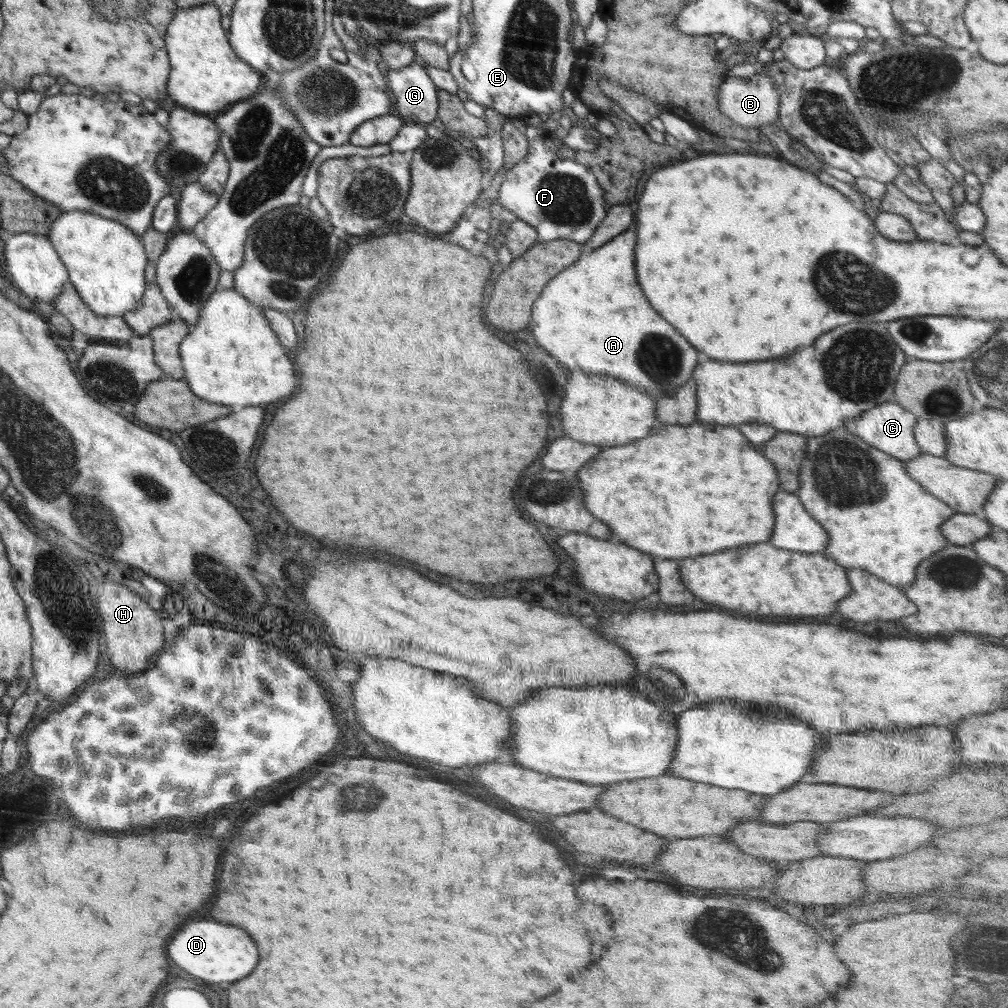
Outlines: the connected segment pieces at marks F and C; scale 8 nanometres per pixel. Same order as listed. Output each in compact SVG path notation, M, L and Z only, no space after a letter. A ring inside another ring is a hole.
M576 121L562 140L553 133L530 140L526 156L505 173L498 190L496 200L537 230L538 243L556 239L588 242L607 214L604 191L596 175L577 160L560 158L557 146L562 144L578 151L592 152L596 150L597 140L596 135Z
M883 402L870 410L862 412L856 418L845 419L844 427L853 435L859 436L865 443L906 462L922 454L922 449L914 439L913 428L919 418L896 402Z

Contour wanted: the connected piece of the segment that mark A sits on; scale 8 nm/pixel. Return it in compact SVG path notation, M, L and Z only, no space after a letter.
M628 229L606 244L583 254L544 286L532 306L530 326L536 342L570 370L584 370L626 381L656 399L676 391L691 378L698 350L672 328L646 300L636 278L636 230Z

